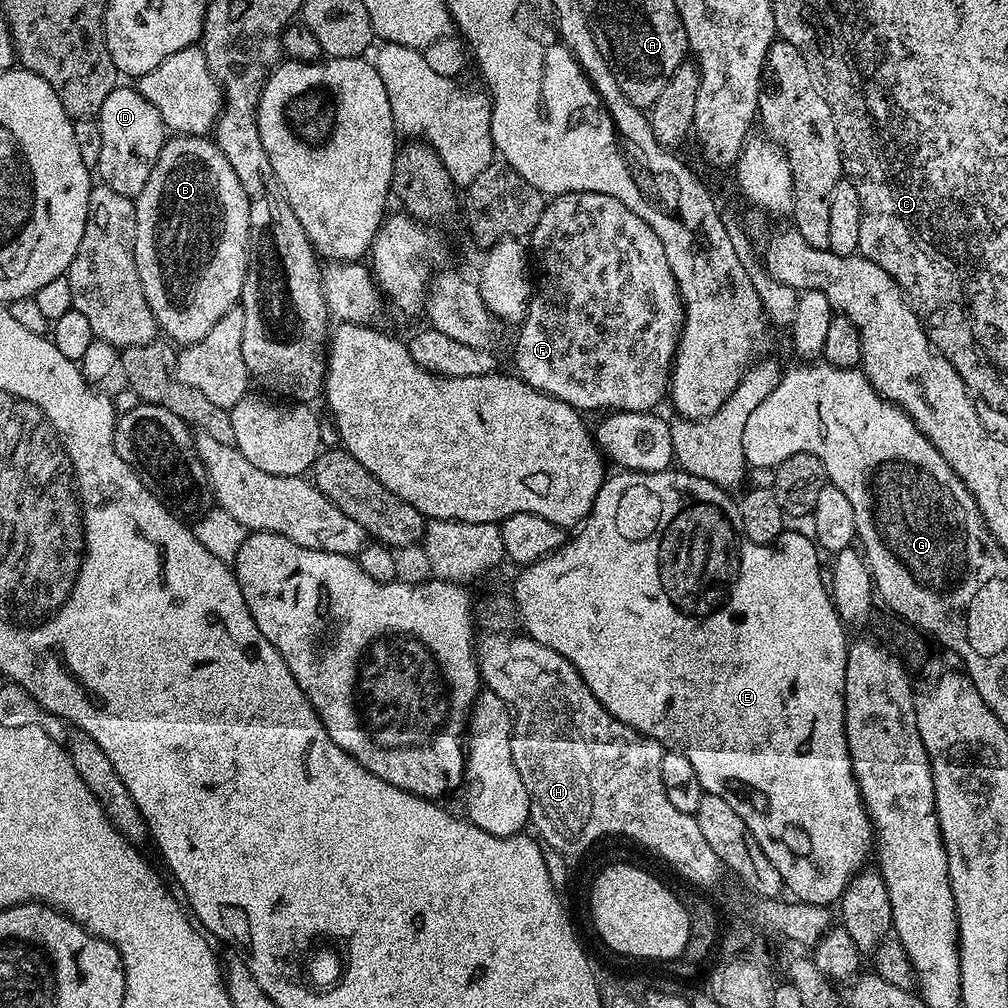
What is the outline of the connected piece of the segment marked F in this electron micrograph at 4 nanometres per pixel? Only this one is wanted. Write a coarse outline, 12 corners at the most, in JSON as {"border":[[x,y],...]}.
{"border":[[618,198],[549,199],[515,375],[650,412],[684,300]]}

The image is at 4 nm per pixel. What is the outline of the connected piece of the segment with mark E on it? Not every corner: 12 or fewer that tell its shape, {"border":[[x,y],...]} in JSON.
{"border":[[605,479],[523,631],[781,885],[874,848],[815,539]]}

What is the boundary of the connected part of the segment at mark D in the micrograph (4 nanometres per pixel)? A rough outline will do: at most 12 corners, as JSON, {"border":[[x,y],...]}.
{"border":[[117,86],[98,119],[99,179],[134,198],[164,145],[162,118]]}

